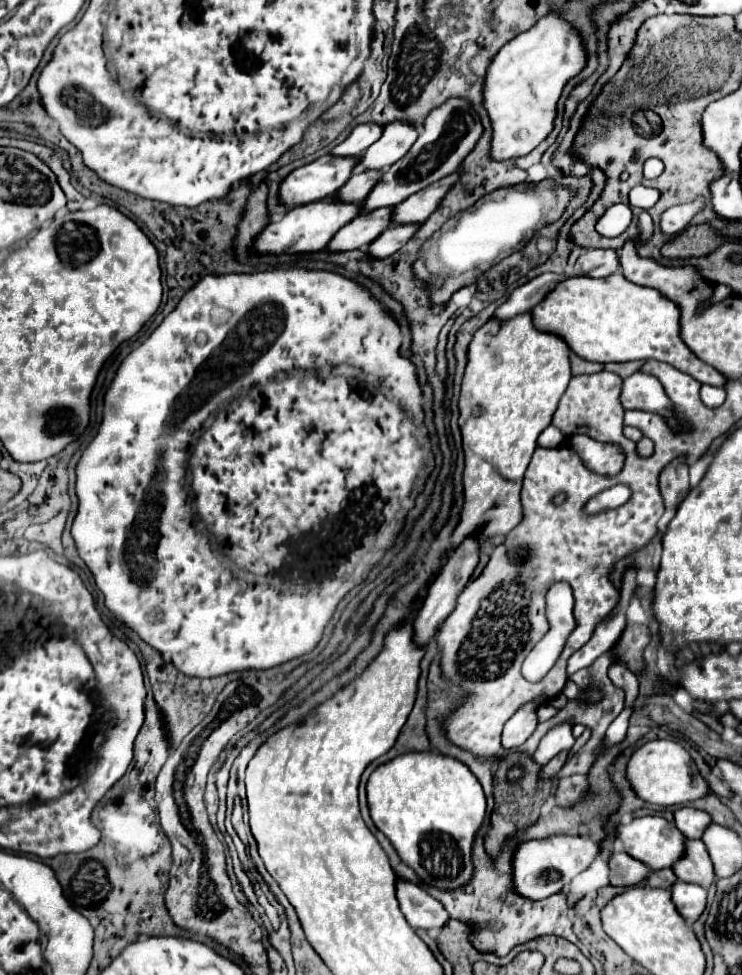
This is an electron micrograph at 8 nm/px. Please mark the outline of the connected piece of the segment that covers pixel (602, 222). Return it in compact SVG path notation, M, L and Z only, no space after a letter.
M627 204L611 206L597 222L597 232L601 236L619 236L631 224L631 208Z

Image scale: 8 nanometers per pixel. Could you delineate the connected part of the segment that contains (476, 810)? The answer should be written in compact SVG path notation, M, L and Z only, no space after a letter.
M431 750L401 754L373 770L367 782L367 800L375 826L391 840L401 860L407 862L419 878L437 888L461 888L473 876L471 846L485 818L485 794L473 772L459 760Z

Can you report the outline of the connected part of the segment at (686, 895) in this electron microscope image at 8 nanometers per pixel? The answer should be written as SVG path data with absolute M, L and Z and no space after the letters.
M675 882L671 886L673 892L673 902L679 910L679 914L687 920L687 922L695 922L707 904L707 890L697 886L697 884L689 884L689 882Z

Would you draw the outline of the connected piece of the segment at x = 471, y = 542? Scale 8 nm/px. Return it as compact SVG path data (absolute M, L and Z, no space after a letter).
M467 538L453 554L453 558L449 558L449 562L445 564L445 568L441 570L441 574L435 578L435 582L429 586L429 594L423 602L423 608L419 610L417 618L415 618L415 634L417 634L417 642L421 644L427 644L437 632L439 632L439 626L443 624L443 620L447 618L447 614L453 612L453 606L455 606L455 600L459 596L459 592L463 590L463 586L469 582L475 566L479 562L479 542L477 538Z

